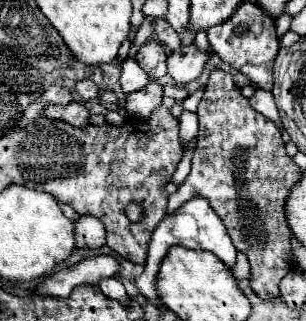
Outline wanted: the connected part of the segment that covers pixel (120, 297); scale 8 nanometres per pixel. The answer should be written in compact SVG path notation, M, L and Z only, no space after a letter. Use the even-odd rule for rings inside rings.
M103 278L103 282L99 282L99 288L101 292L107 296L107 298L113 298L121 304L127 304L129 302L129 296L123 288L123 284L117 280L117 278Z

